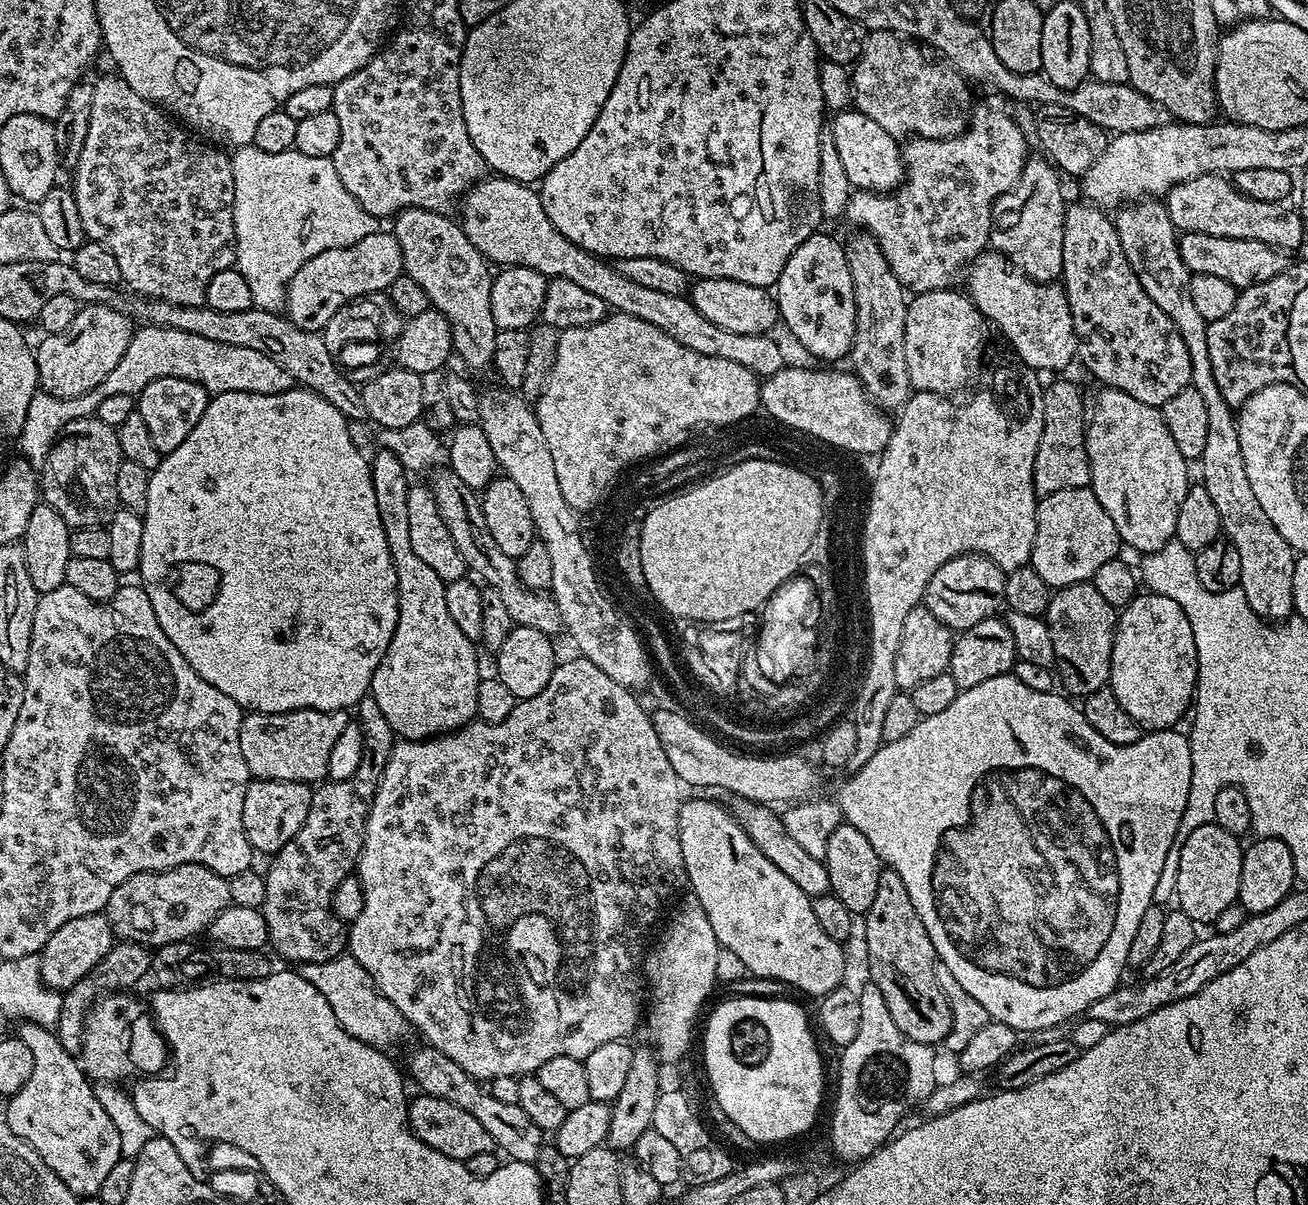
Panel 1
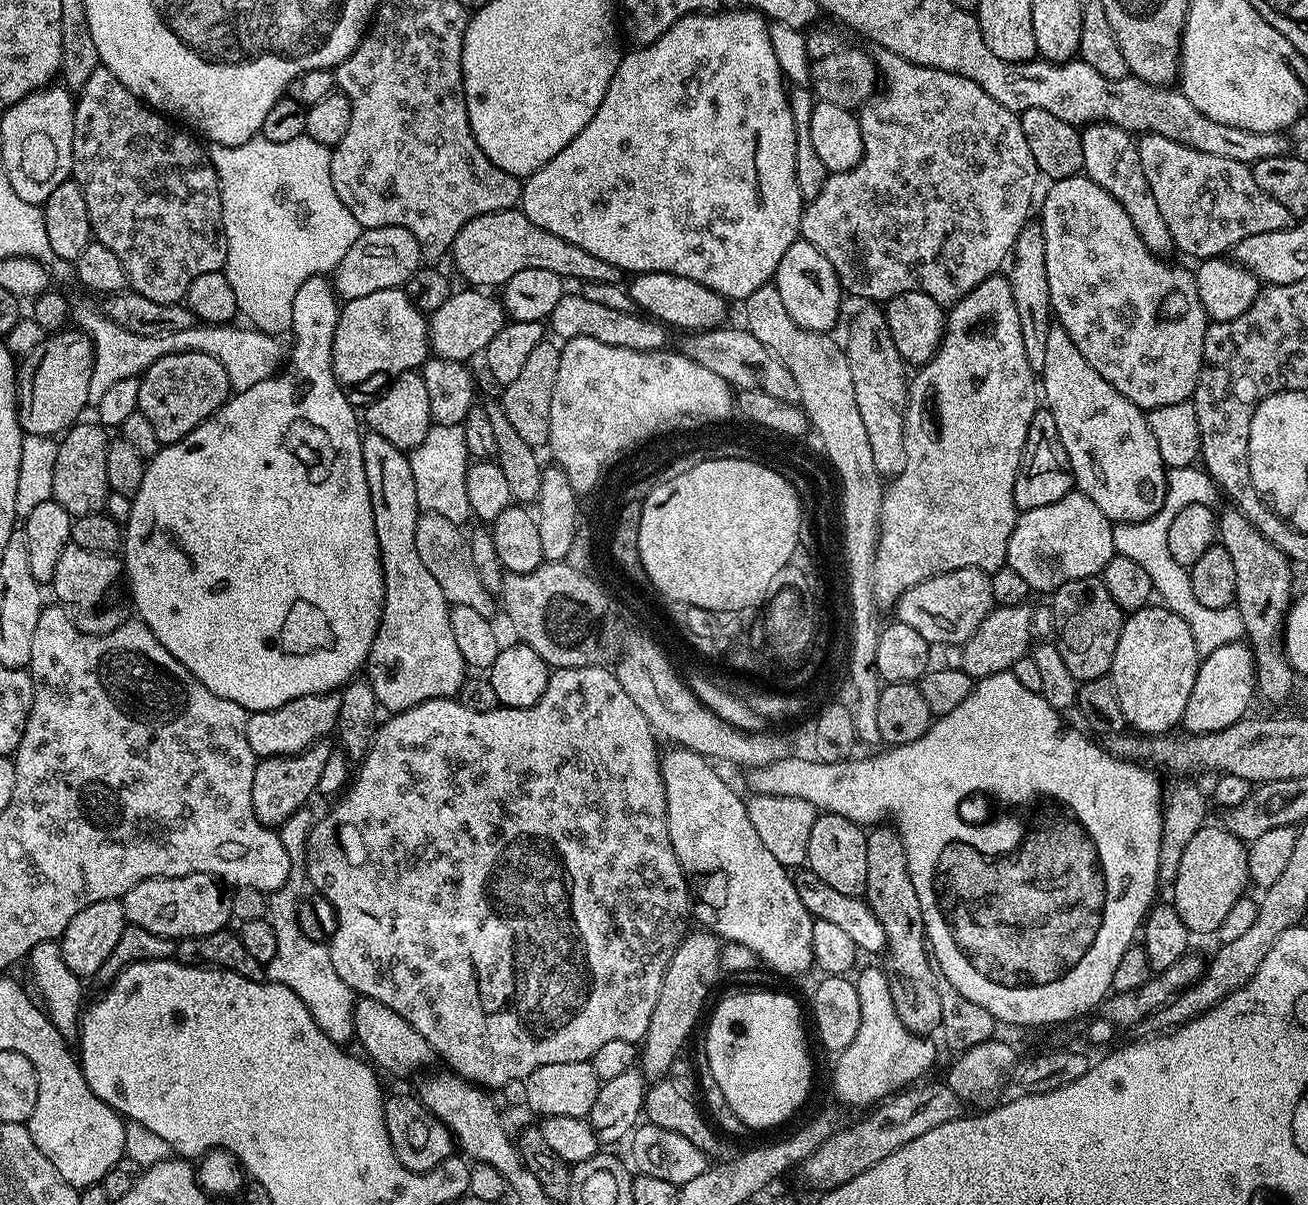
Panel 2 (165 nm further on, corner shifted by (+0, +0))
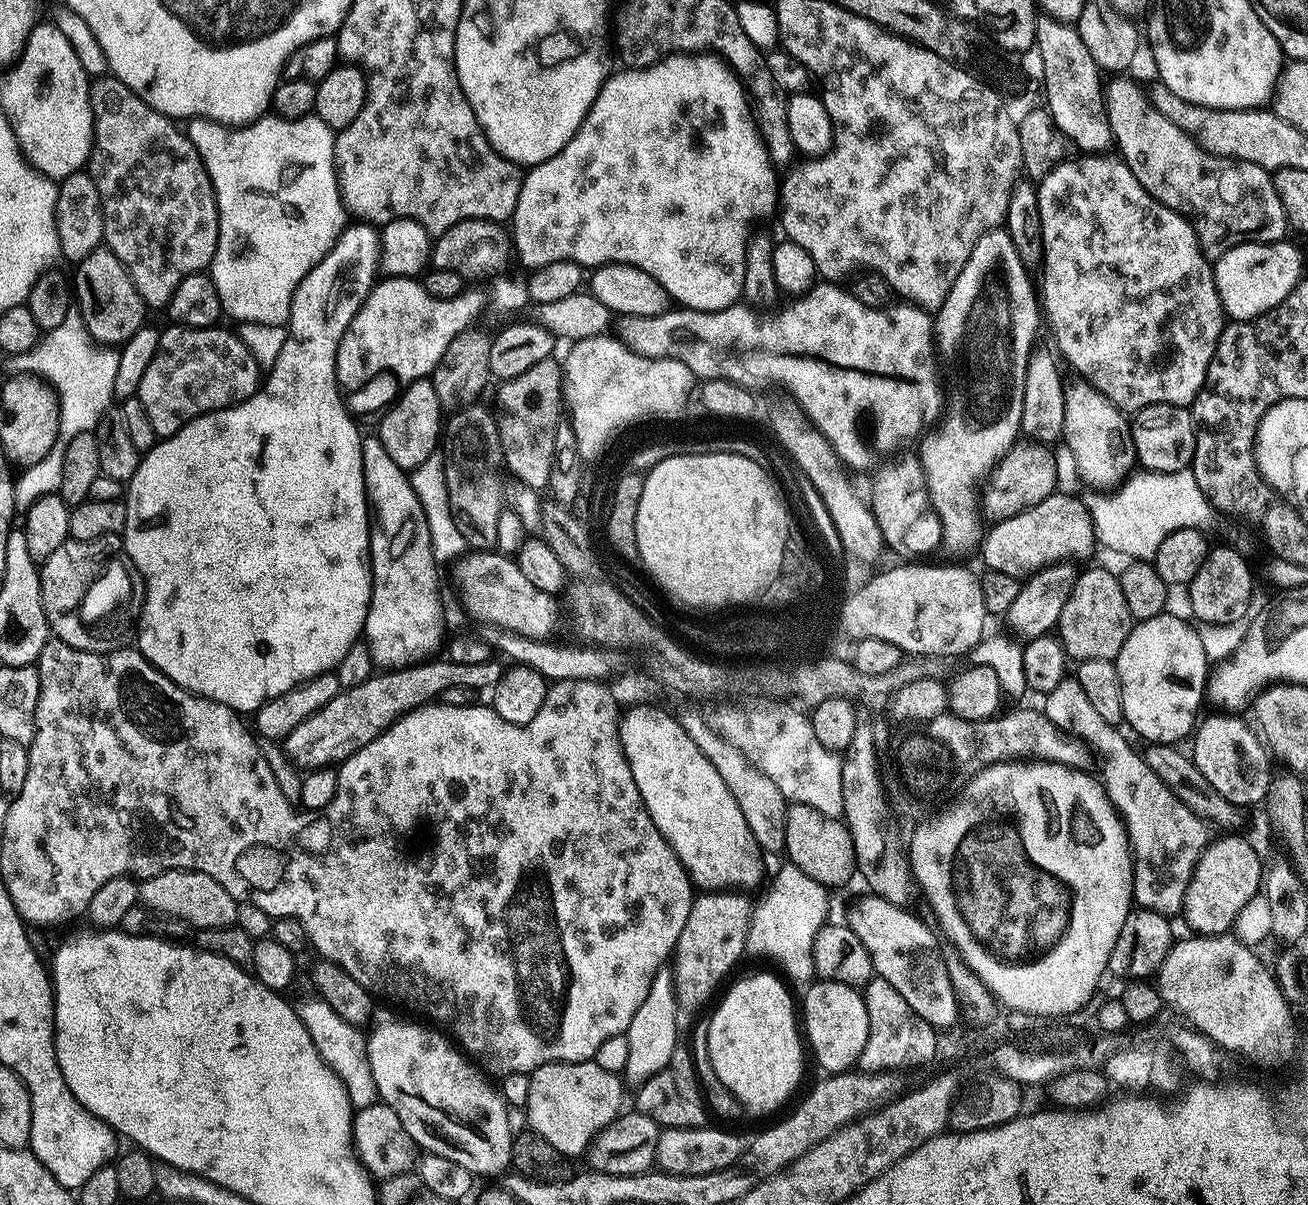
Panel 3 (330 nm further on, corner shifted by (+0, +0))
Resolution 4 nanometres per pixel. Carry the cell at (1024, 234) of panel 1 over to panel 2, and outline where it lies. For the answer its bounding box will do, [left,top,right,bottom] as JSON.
[1010,222,1052,374]

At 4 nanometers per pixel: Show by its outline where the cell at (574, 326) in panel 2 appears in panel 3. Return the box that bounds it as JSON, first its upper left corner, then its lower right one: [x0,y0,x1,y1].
[614,282,938,469]

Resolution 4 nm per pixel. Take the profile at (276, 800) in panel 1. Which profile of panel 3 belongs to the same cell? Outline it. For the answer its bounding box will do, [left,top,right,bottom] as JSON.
[282,658,502,770]

